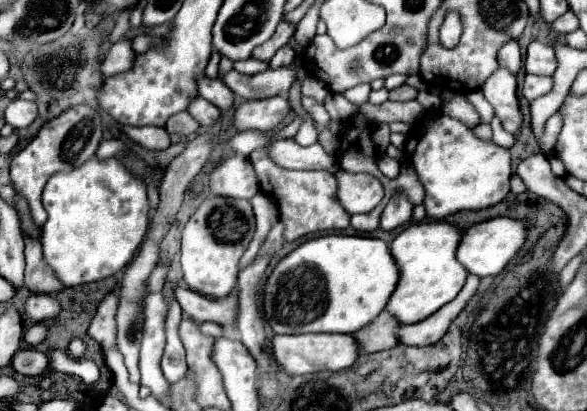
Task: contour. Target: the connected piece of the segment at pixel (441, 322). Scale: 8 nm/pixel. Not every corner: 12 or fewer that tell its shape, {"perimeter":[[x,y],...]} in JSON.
{"perimeter":[[469,274],[459,296],[421,324],[401,326],[403,344],[435,344],[475,296],[481,278]]}

